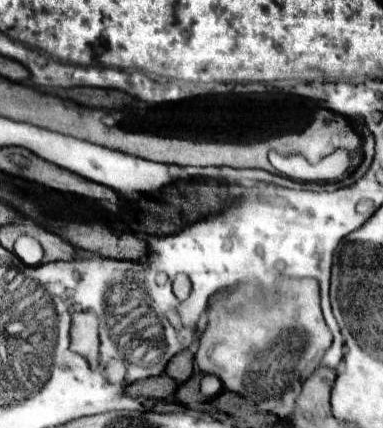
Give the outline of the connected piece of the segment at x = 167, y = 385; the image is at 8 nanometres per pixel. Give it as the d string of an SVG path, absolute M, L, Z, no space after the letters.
M166 373L164 375L158 375L158 377L148 377L148 379L142 379L134 385L128 387L128 395L134 395L134 397L154 397L154 399L168 399L176 393L178 389L178 383L168 377Z

